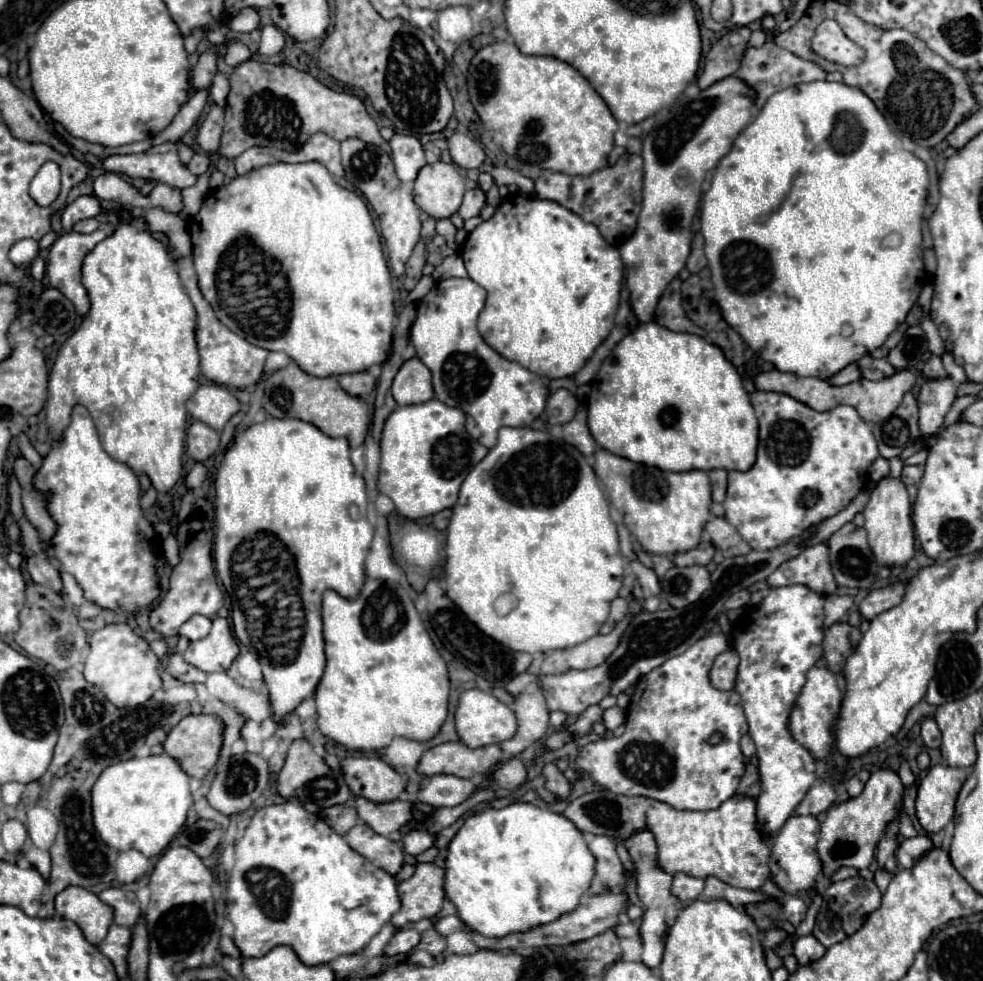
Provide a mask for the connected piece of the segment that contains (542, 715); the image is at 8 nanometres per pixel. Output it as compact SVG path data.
M522 673L506 683L506 691L514 697L512 709L518 719L518 731L512 739L502 741L502 751L512 757L526 751L548 729L548 707L536 675Z

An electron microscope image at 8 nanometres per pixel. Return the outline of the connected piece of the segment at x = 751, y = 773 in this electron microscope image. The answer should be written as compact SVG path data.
M752 763L746 765L746 773L738 785L738 793L748 795L748 797L756 797L760 793L760 773L758 773L756 765L752 765Z

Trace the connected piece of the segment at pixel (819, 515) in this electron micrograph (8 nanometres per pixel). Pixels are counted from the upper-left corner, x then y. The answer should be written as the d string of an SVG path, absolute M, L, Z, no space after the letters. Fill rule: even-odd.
M752 391L750 401L760 423L758 459L748 471L728 471L728 491L722 505L726 521L736 527L754 551L770 551L846 509L864 487L868 467L878 457L878 445L870 427L850 405L838 405L818 413L786 393L772 391Z

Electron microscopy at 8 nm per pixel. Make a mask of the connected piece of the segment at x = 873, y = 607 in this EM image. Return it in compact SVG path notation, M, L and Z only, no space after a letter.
M892 583L888 587L876 589L868 593L868 597L860 603L860 615L864 619L874 619L876 615L896 607L904 599L904 583Z

